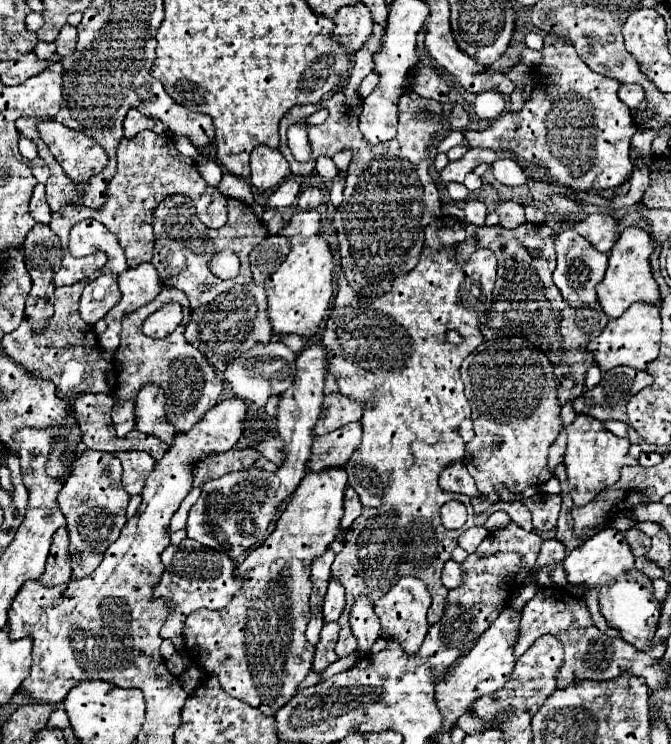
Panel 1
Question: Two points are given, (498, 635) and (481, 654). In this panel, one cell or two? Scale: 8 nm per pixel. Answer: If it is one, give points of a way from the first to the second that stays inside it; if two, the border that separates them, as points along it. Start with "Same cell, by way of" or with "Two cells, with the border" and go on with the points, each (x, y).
Same cell, by way of (480, 651)

